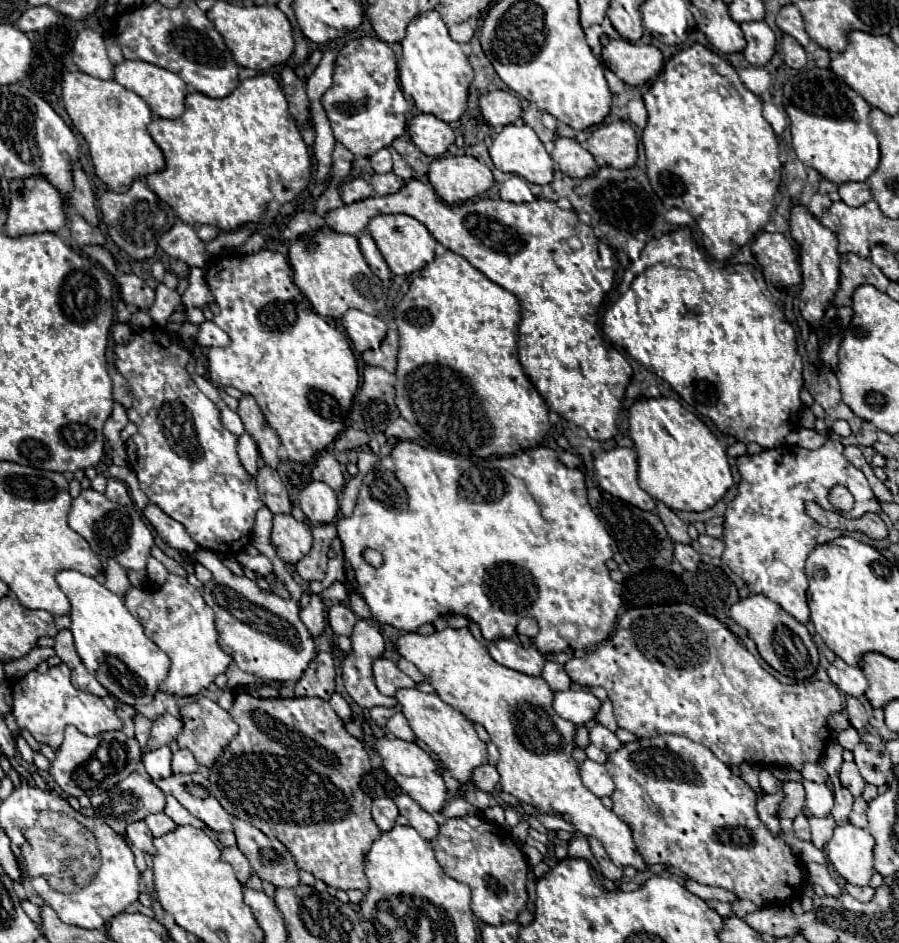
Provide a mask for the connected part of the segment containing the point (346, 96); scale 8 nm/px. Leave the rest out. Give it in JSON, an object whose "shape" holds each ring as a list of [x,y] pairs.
{"shape":[[[355,38],[345,42],[335,58],[333,84],[321,96],[337,142],[359,158],[371,158],[377,150],[405,132],[409,104],[399,88],[395,52],[379,38]]]}

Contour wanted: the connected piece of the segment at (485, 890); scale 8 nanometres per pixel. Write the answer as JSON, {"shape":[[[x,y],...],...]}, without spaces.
{"shape":[[[463,816],[463,818],[449,818],[441,828],[439,836],[431,840],[431,848],[435,852],[435,858],[443,872],[451,876],[457,882],[463,882],[471,888],[471,910],[473,914],[491,926],[505,924],[505,922],[515,922],[517,914],[525,908],[527,904],[527,890],[525,890],[525,880],[527,880],[527,860],[523,852],[515,846],[511,840],[509,832],[503,830],[497,824],[491,824],[483,820],[481,816]]]}

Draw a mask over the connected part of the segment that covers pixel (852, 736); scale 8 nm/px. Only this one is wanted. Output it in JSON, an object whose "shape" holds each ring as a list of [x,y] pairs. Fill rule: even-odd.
{"shape":[[[847,728],[847,730],[841,730],[841,732],[835,736],[835,740],[837,740],[845,750],[853,750],[855,744],[859,742],[859,734],[857,734],[855,728]]]}

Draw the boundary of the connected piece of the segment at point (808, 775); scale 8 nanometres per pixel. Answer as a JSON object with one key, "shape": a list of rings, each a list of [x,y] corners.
{"shape":[[[805,764],[801,768],[801,774],[809,782],[825,782],[827,780],[827,774],[825,774],[825,770],[819,764]]]}

